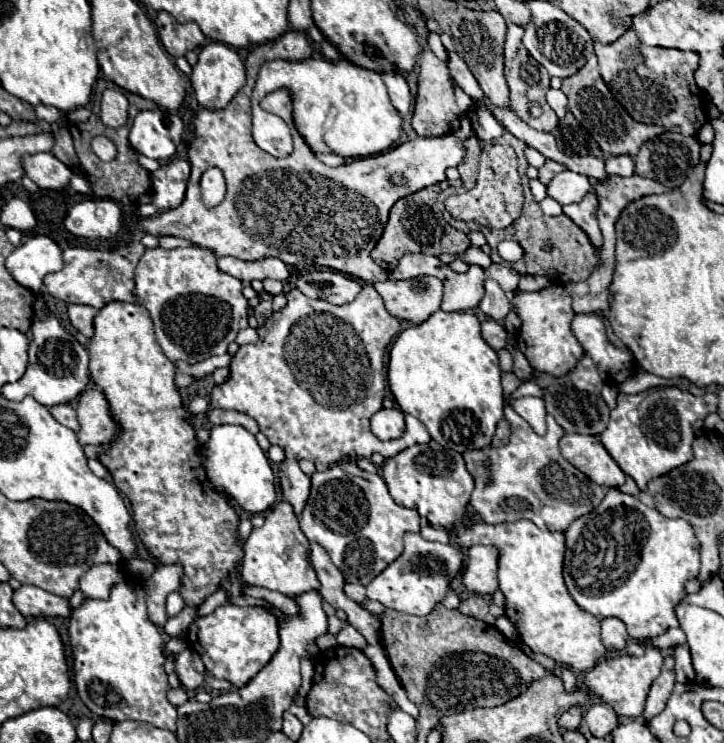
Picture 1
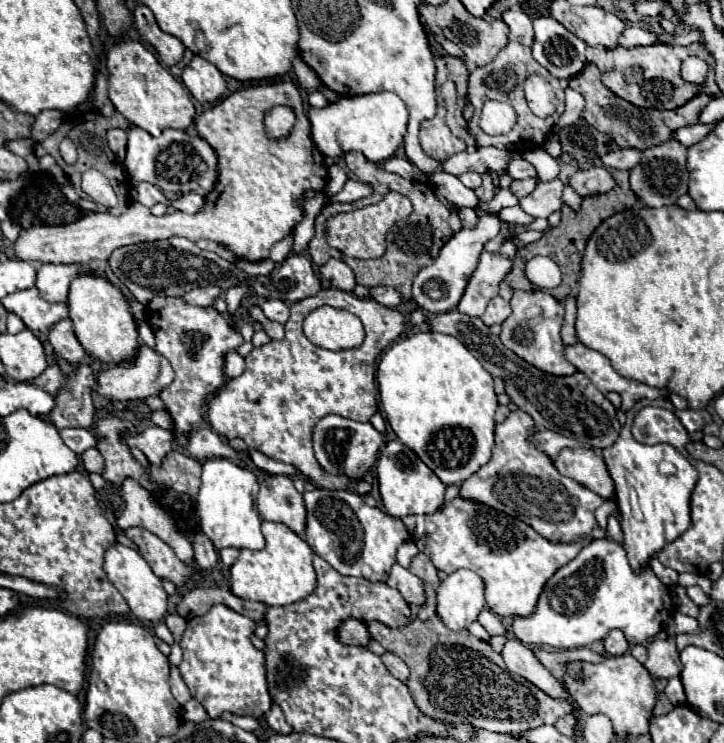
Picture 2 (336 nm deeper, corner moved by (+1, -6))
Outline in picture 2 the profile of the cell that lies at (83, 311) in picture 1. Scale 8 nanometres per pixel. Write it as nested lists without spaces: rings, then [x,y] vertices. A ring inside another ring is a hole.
[[[66,318],[66,320],[60,320],[58,324],[52,326],[50,330],[50,336],[48,336],[50,344],[54,346],[54,350],[66,358],[68,362],[72,364],[78,364],[82,358],[84,358],[84,348],[80,346],[78,338],[74,336],[74,330],[72,330],[72,320]]]

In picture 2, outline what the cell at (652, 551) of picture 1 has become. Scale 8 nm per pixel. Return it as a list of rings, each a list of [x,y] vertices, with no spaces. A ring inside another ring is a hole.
[[[602,538],[584,546],[574,560],[546,582],[536,612],[526,618],[514,618],[512,632],[526,646],[548,644],[568,650],[604,640],[610,630],[618,628],[628,638],[628,644],[646,644],[664,628],[674,610],[672,594],[654,570],[642,566],[640,572],[634,572],[622,544]]]

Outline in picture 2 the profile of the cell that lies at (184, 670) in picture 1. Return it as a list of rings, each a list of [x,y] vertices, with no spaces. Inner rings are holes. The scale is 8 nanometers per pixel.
[[[192,698],[190,702],[184,704],[184,718],[186,720],[192,720],[192,722],[202,722],[202,720],[208,718],[208,714],[206,714],[204,706],[198,700]]]

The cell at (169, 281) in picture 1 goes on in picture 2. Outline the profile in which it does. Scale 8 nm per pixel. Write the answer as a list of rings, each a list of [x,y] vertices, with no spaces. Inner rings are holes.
[[[156,296],[148,302],[146,322],[156,336],[156,352],[174,368],[174,382],[160,394],[174,420],[176,434],[188,434],[202,420],[202,404],[224,384],[224,356],[244,342],[242,334],[210,304],[192,306],[180,296]]]

